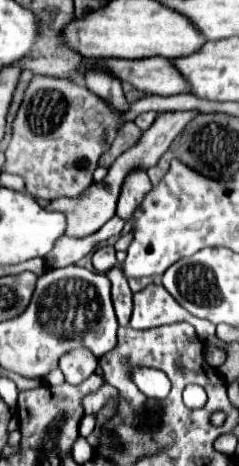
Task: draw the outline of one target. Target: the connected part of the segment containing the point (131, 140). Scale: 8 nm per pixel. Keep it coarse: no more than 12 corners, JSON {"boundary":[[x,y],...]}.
{"boundary":[[124,124],[110,150],[100,156],[100,166],[110,164],[140,140],[142,130]]}

